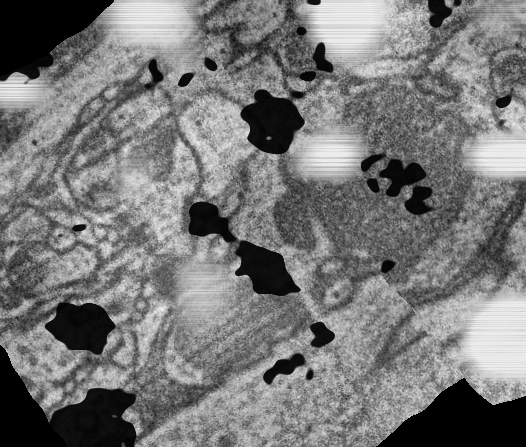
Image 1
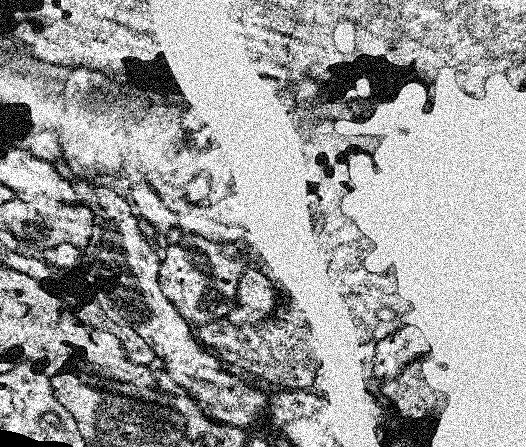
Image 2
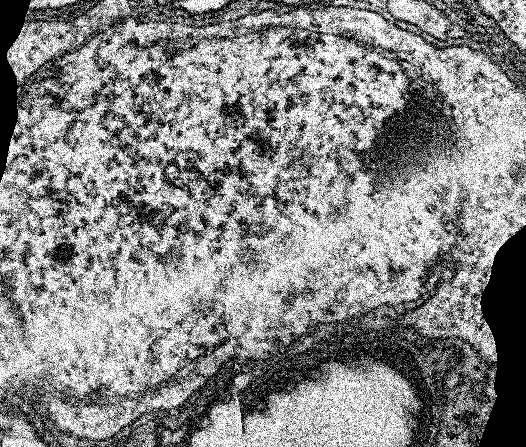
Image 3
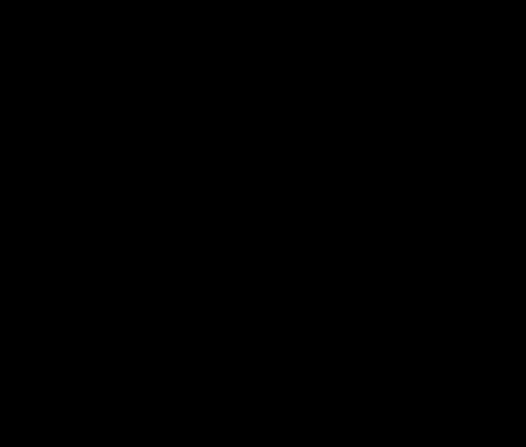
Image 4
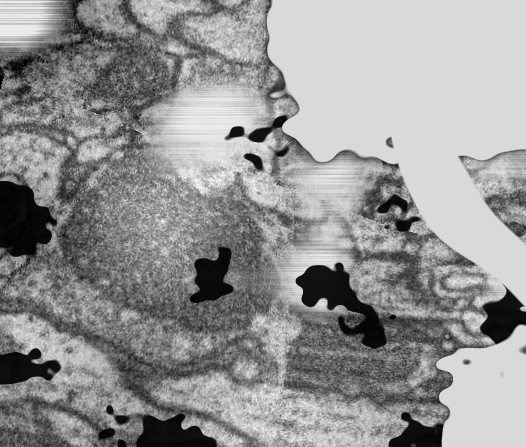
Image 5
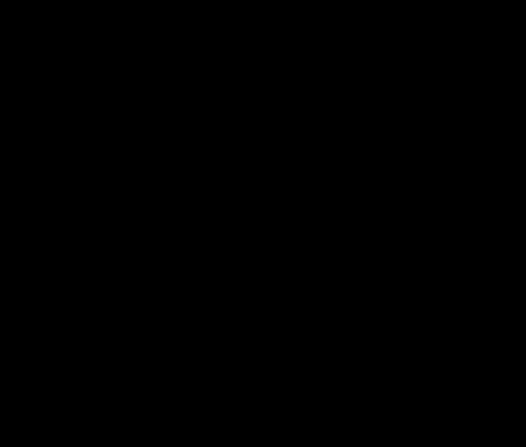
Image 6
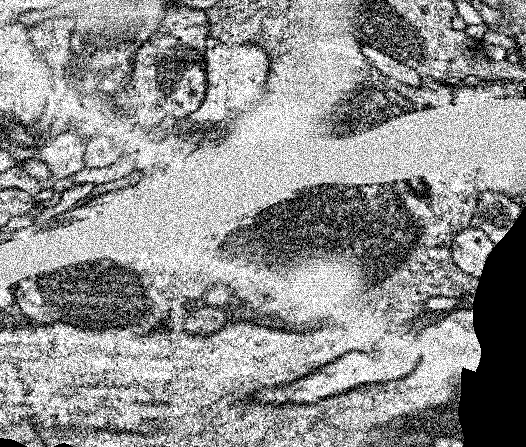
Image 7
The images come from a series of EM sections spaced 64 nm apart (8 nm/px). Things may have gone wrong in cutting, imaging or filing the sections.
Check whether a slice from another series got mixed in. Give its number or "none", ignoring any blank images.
3

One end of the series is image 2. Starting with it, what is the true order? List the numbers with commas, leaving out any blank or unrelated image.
2, 7, 1, 5

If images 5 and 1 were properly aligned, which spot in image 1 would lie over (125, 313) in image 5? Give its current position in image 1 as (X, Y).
(461, 227)

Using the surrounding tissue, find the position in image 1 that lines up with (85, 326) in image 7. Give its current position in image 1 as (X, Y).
(237, 360)

